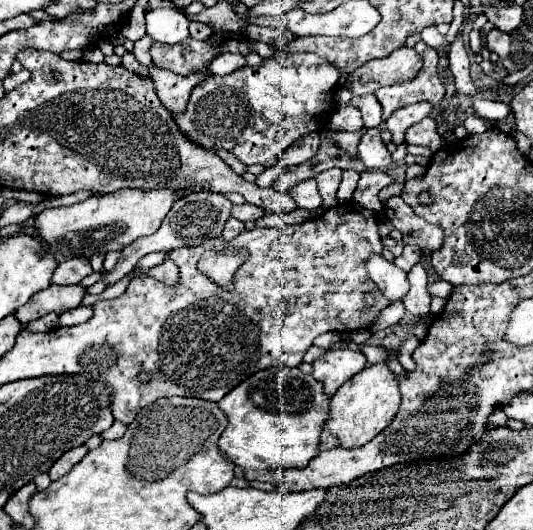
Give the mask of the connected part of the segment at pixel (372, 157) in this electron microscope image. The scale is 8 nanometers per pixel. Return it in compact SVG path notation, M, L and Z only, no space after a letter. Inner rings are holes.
M370 128L364 134L364 138L358 146L358 154L362 156L362 162L366 164L366 168L370 168L370 170L388 168L392 164L392 156L380 138L380 128Z

